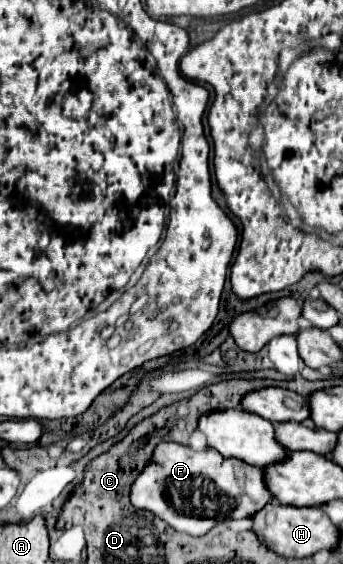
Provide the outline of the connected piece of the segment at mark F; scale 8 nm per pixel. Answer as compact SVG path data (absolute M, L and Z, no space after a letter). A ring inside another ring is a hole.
M161 442L155 448L151 464L137 476L131 490L135 508L151 510L177 532L191 536L203 536L223 520L253 518L271 500L263 468L223 458L217 450L195 452L175 442Z

